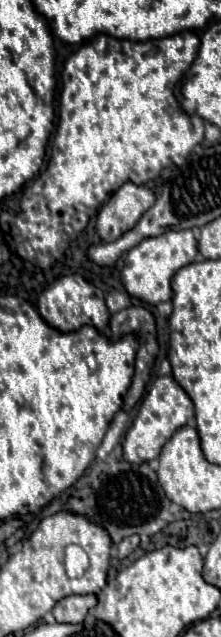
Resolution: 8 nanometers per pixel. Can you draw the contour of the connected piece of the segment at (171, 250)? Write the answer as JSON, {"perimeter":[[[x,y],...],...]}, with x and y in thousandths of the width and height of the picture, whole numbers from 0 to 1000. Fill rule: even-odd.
{"perimeter":[[[769,361],[769,364],[742,364],[733,370],[661,374],[570,399],[561,421],[552,421],[552,446],[588,465],[633,468],[661,477],[706,480],[724,474],[751,474],[787,462],[769,449],[778,433],[824,418],[851,418],[860,411],[878,411],[887,396],[896,396],[896,380],[869,361]]]}

